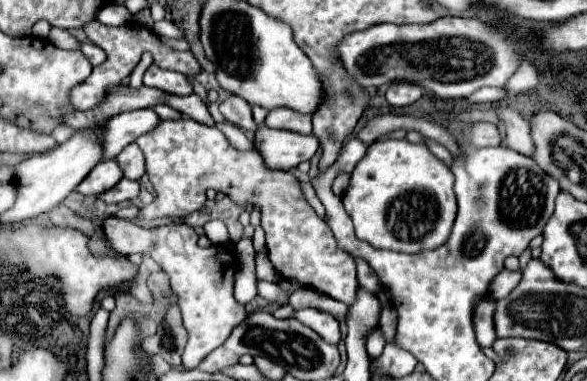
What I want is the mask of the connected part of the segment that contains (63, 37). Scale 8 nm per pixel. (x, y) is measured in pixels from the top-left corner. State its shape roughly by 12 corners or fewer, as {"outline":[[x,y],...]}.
{"outline":[[54,27],[48,41],[60,49],[80,49],[66,29]]}

